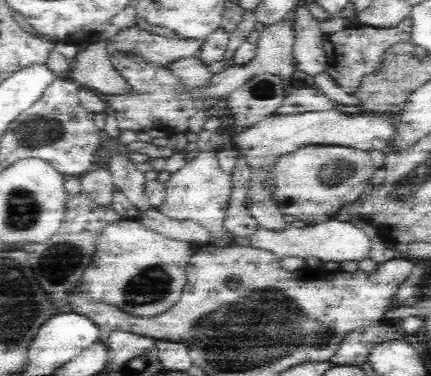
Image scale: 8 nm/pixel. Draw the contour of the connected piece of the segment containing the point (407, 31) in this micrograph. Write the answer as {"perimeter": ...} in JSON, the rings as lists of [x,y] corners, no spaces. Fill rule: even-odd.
{"perimeter":[[[407,18],[397,28],[373,28],[367,24],[359,24],[357,28],[345,28],[331,36],[325,36],[323,46],[327,54],[327,74],[337,80],[337,84],[347,94],[353,94],[365,76],[377,74],[383,68],[385,52],[389,52],[389,48],[393,48],[395,44],[411,42],[411,32],[413,22]]]}

